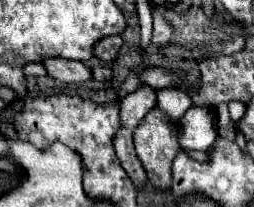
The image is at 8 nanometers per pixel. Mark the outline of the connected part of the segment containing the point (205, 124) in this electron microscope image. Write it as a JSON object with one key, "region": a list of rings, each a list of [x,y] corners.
{"region":[[[191,106],[183,114],[183,118],[195,118],[195,120],[179,120],[183,148],[207,152],[218,136],[213,128],[217,127],[214,110],[207,106]]]}

